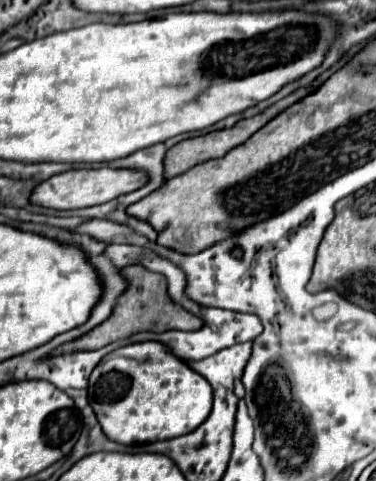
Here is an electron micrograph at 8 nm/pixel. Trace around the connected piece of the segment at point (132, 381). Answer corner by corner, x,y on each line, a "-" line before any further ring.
144,341
106,355
92,371
88,401
108,439
116,443
154,443
194,431
212,409
210,383
178,359
166,345

